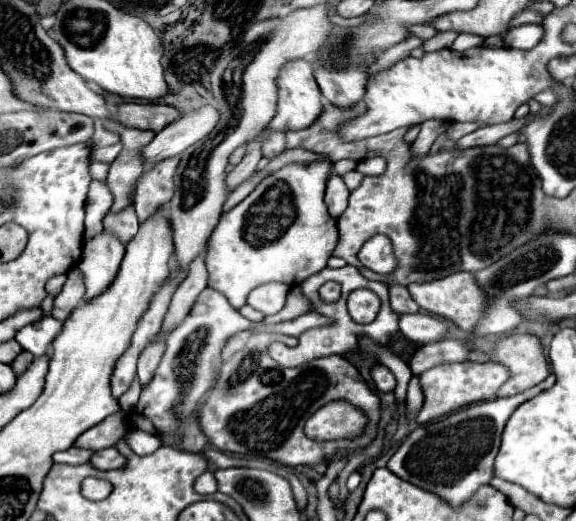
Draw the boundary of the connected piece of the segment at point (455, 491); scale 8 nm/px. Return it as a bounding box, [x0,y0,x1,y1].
[387,373,555,505]

